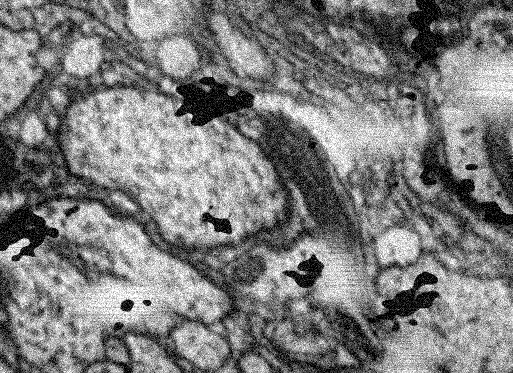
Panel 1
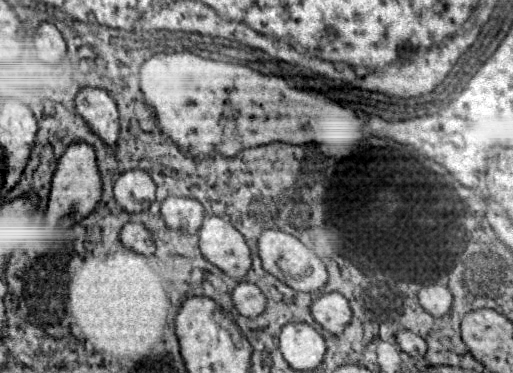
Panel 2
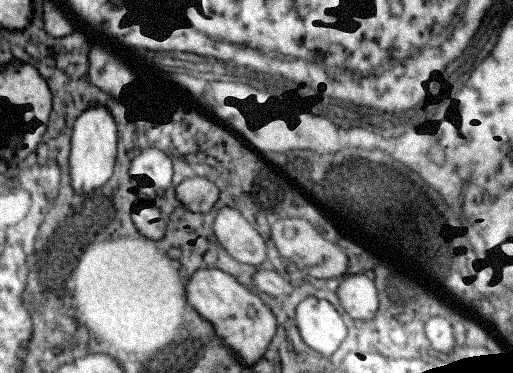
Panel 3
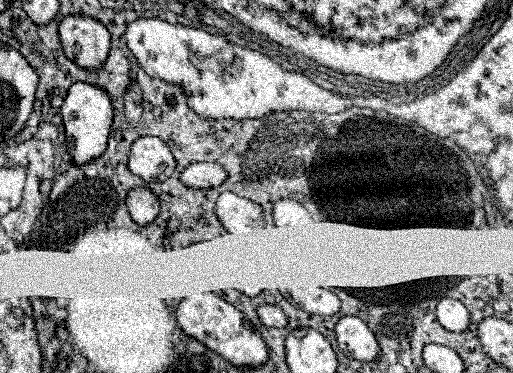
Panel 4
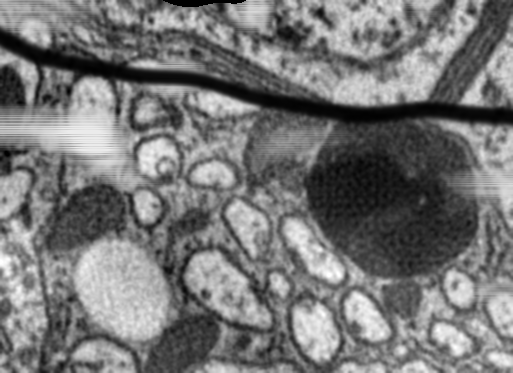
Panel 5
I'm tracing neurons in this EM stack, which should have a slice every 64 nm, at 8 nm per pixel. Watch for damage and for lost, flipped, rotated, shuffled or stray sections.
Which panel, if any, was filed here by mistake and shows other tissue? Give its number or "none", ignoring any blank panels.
1

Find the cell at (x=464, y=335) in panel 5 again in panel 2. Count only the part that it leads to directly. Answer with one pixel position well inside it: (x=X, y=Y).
(x=416, y=347)

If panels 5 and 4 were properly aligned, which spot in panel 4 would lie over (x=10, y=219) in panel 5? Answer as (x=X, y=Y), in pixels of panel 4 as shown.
(x=8, y=210)

